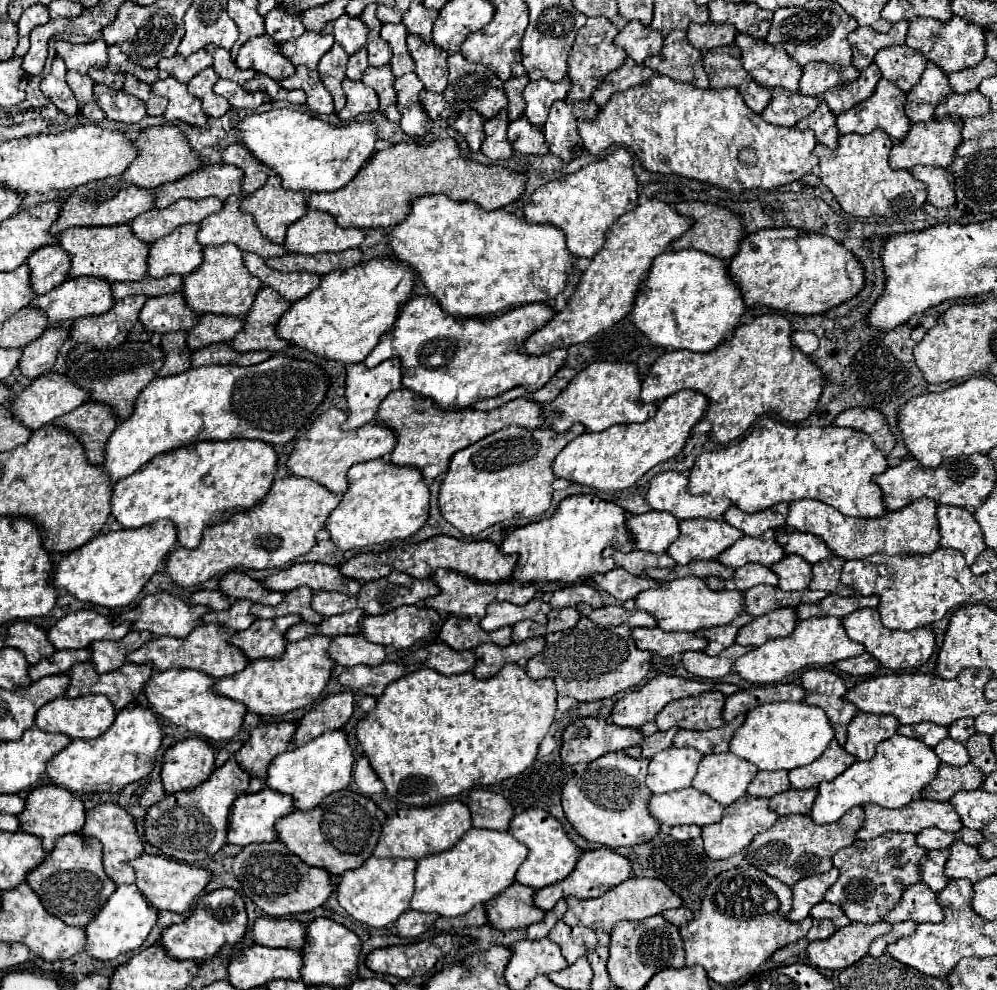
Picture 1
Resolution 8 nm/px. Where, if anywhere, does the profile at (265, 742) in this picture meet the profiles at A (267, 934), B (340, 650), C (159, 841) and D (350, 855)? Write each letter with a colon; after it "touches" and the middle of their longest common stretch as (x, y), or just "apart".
A: apart
B: apart
C: touches (244, 770)
D: apart

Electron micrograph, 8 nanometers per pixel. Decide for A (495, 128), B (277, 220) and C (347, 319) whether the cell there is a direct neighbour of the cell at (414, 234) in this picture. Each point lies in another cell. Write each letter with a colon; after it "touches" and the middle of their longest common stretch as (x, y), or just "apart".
A: apart
B: apart
C: touches (405, 263)

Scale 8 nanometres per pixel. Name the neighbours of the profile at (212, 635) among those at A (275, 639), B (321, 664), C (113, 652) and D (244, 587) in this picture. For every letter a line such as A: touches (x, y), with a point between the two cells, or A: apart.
A: touches (238, 647)
B: touches (233, 673)
C: touches (139, 647)
D: apart

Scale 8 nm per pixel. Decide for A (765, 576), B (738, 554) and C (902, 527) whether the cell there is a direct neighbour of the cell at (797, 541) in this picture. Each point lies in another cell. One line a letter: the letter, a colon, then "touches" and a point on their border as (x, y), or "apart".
A: apart
B: touches (781, 544)
C: touches (815, 535)

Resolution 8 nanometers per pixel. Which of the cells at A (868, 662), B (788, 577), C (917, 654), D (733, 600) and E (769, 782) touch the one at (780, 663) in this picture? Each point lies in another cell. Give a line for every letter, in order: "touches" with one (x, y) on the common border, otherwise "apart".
A: touches (850, 657)
B: apart
C: touches (849, 637)
D: apart
E: apart

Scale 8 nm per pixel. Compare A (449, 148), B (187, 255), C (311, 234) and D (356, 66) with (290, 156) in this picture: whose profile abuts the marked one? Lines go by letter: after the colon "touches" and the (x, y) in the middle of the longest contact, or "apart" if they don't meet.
A: touches (346, 183)
B: apart
C: apart
D: apart

